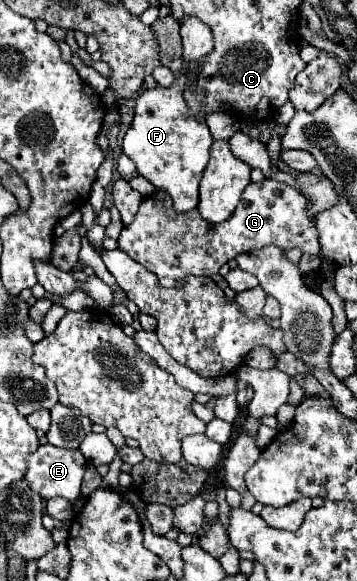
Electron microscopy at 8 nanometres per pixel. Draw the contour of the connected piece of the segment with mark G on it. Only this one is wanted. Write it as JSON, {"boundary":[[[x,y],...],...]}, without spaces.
{"boundary":[[[268,178],[248,184],[242,194],[242,204],[238,204],[234,216],[222,224],[206,224],[196,208],[190,212],[174,212],[170,196],[156,190],[142,200],[134,222],[122,230],[118,240],[120,250],[156,274],[164,288],[182,284],[186,276],[218,274],[218,270],[238,254],[270,244],[282,250],[300,248],[304,254],[320,254],[318,230],[308,216],[306,196],[288,184]]]}

